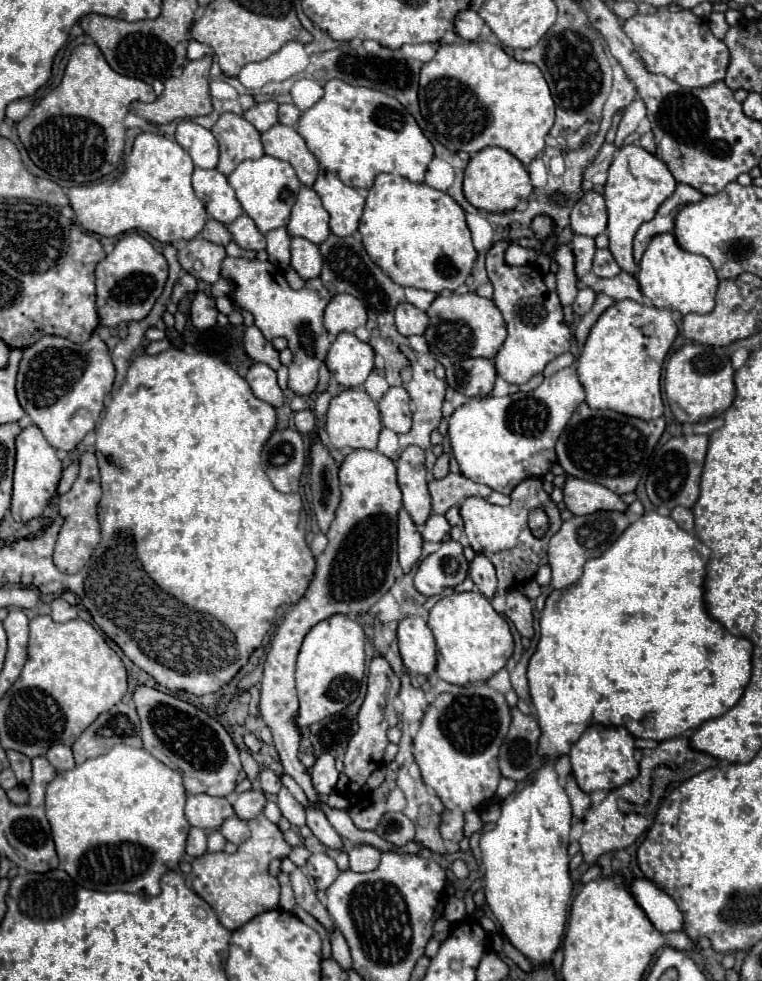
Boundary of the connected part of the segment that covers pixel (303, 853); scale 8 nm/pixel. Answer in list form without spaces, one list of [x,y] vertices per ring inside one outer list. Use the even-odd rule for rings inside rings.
[[[298,845],[298,847],[292,847],[292,851],[290,851],[288,857],[290,857],[298,867],[304,867],[308,855],[310,855],[310,851],[308,851],[304,845]]]

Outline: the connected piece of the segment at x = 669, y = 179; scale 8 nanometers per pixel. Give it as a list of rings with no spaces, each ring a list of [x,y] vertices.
[[[622,145],[608,169],[608,181],[604,189],[606,209],[608,209],[608,237],[610,237],[610,253],[614,255],[616,263],[630,275],[636,273],[638,265],[632,257],[632,239],[638,231],[638,227],[646,221],[650,221],[658,207],[674,193],[676,179],[672,177],[670,169],[664,161],[660,161],[654,153],[648,153],[646,149],[638,145]]]

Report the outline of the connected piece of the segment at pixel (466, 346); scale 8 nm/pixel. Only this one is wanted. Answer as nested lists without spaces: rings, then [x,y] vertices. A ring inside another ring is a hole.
[[[476,293],[438,295],[426,313],[430,317],[430,325],[426,329],[430,351],[444,367],[450,367],[466,357],[492,359],[502,347],[502,341],[506,341],[506,323],[502,321],[500,309],[490,299]]]

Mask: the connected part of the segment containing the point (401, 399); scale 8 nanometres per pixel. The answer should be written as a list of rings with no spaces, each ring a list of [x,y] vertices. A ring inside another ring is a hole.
[[[390,387],[378,401],[382,413],[382,425],[394,433],[408,433],[412,425],[410,397],[402,387]]]

